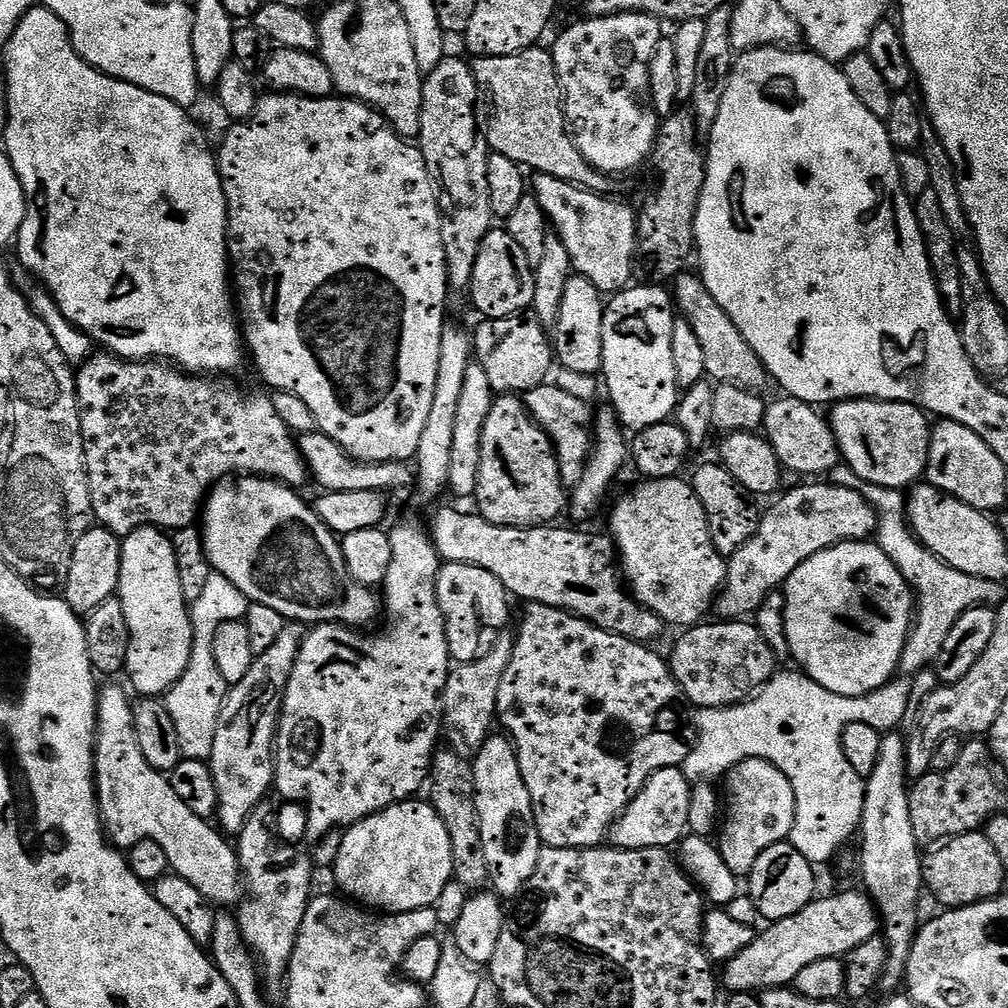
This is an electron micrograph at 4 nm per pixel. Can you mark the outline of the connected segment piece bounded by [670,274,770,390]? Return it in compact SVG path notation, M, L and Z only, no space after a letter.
M681 274L677 276L671 285L670 292L674 297L674 308L686 322L690 322L690 327L694 329L694 334L698 337L698 342L702 346L706 370L708 376L713 381L721 384L737 384L739 388L749 390L764 390L770 384L770 377L764 363L754 354L750 342L742 338L738 326L730 322L730 314L714 302L714 294L706 290L703 279L699 275Z

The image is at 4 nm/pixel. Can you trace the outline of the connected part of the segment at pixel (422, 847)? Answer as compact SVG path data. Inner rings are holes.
M413 798L401 804L392 804L380 812L367 816L344 832L342 851L334 869L336 884L345 897L359 902L372 910L384 914L409 912L435 905L438 894L446 890L452 879L452 855L450 854L450 834L442 826L442 818L432 809L427 799Z

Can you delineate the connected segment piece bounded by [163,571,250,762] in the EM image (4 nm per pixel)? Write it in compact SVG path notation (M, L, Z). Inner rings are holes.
M213 571L212 577L206 582L202 594L197 600L191 601L192 617L192 661L186 666L182 678L173 688L168 689L163 697L166 710L170 710L170 718L174 718L174 726L178 730L180 755L185 760L203 760L207 762L214 750L214 734L218 726L220 711L224 699L228 697L230 685L222 678L222 670L218 670L218 662L214 662L214 638L216 632L226 622L243 621L248 613L250 601L230 578L221 572Z

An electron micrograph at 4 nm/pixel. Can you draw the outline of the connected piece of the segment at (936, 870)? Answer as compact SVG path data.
M983 831L967 832L961 836L954 836L951 840L943 841L933 847L932 852L923 857L924 886L930 893L936 895L936 900L945 909L965 908L967 904L977 904L983 900L990 900L1005 891L1001 858L997 851L990 846L990 839Z

